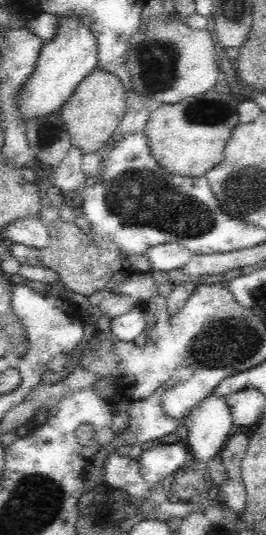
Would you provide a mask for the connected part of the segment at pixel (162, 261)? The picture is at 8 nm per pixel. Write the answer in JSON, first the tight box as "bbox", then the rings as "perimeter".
{"bbox":[147,243,193,272],"perimeter":[[[164,243],[157,244],[147,250],[148,260],[150,260],[151,270],[161,270],[162,272],[170,272],[175,268],[184,266],[193,252],[180,243]]]}

